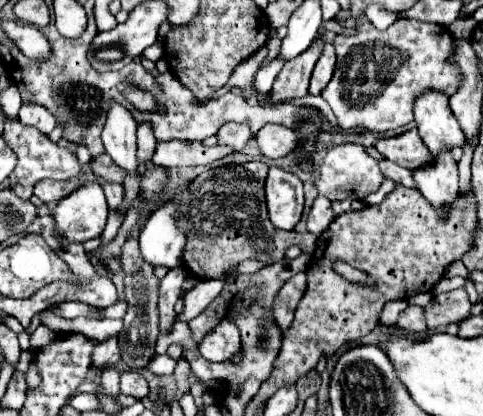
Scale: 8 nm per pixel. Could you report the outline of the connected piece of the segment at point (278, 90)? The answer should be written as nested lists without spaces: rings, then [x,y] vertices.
[[[317,36],[317,40],[313,40],[311,48],[307,48],[303,54],[299,54],[297,58],[289,60],[283,66],[283,70],[279,72],[279,76],[275,78],[273,88],[271,88],[273,102],[283,102],[283,100],[307,94],[313,66],[317,62],[317,56],[321,56],[321,46],[325,46],[325,42],[321,36]]]

